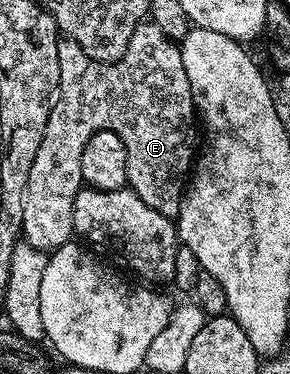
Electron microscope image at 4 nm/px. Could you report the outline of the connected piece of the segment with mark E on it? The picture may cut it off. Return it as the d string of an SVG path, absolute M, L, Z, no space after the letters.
M152 22L139 24L126 54L110 64L90 60L71 40L60 39L59 95L51 106L49 122L41 138L41 150L37 150L37 158L33 158L33 170L29 170L29 186L25 194L22 239L32 248L47 254L68 243L72 237L75 195L81 187L81 154L85 150L85 142L89 142L89 138L93 138L93 134L101 130L113 130L121 138L121 142L125 143L126 174L131 190L158 213L172 218L178 215L197 152L197 109L179 49L180 47Z

